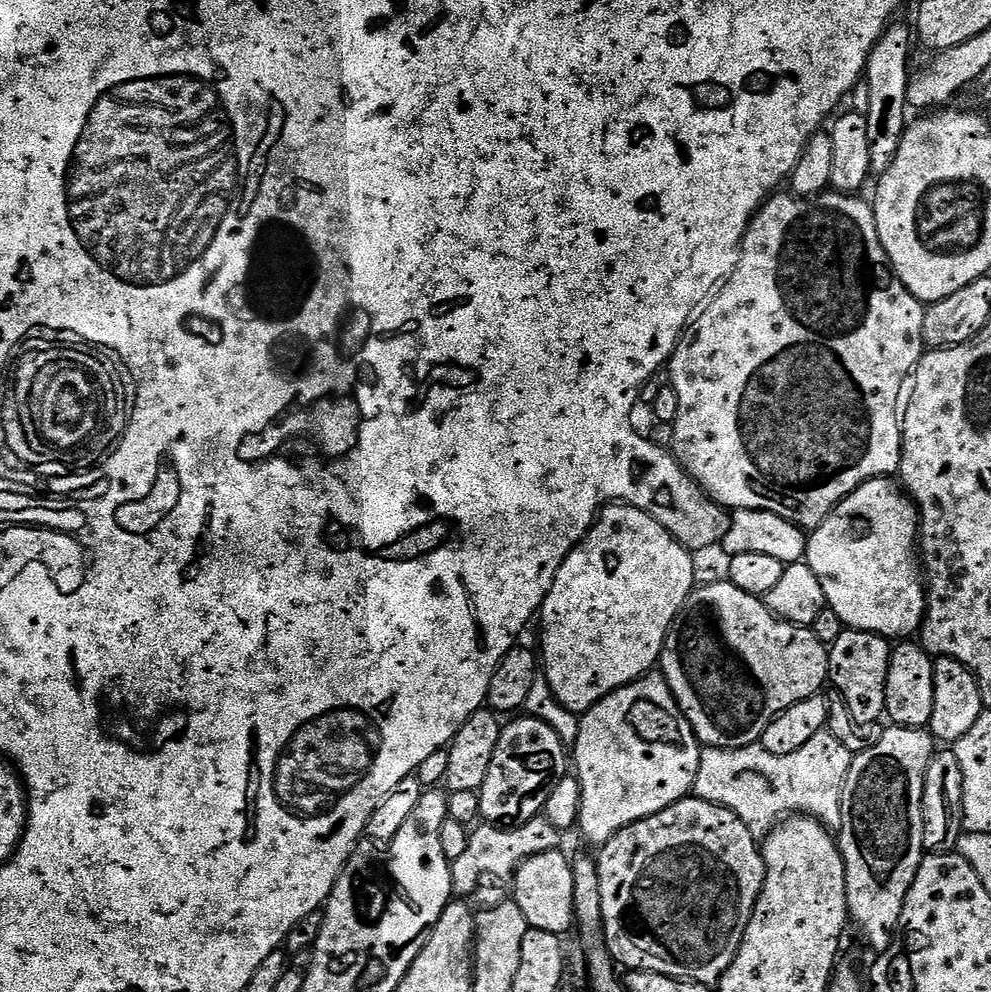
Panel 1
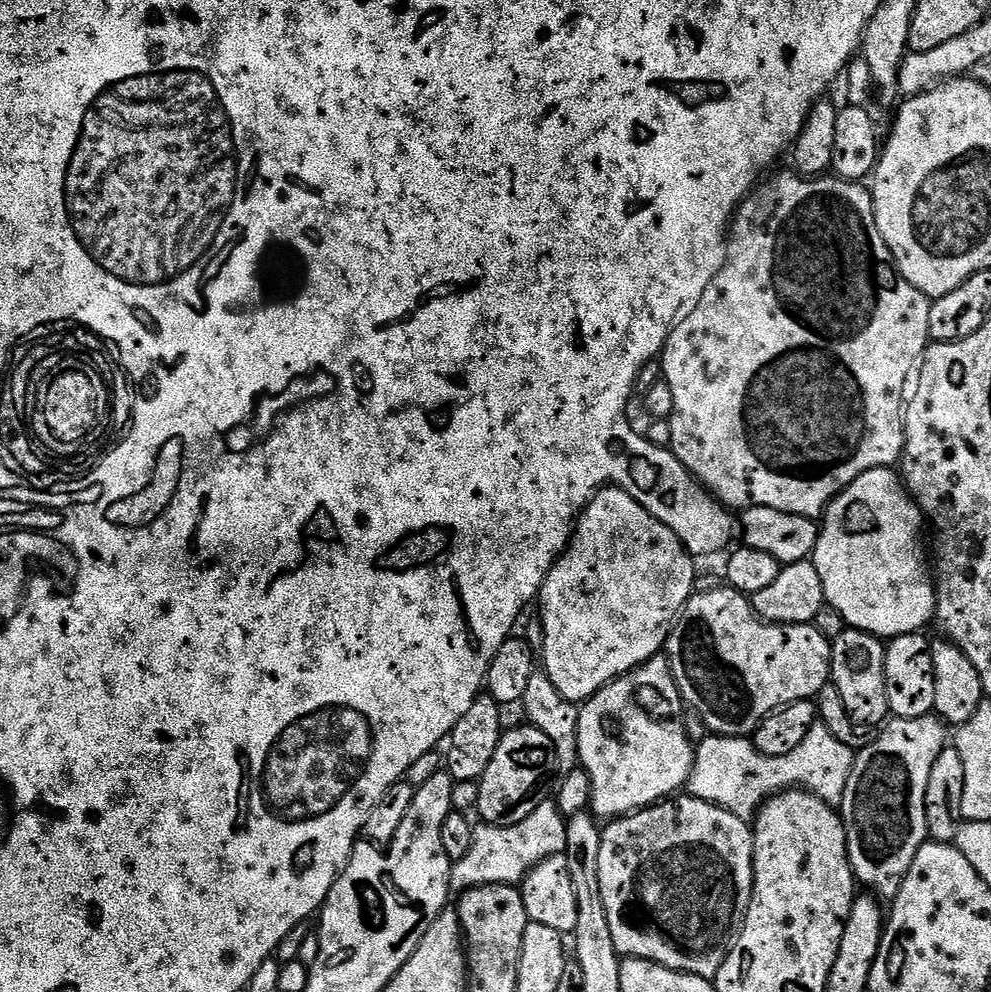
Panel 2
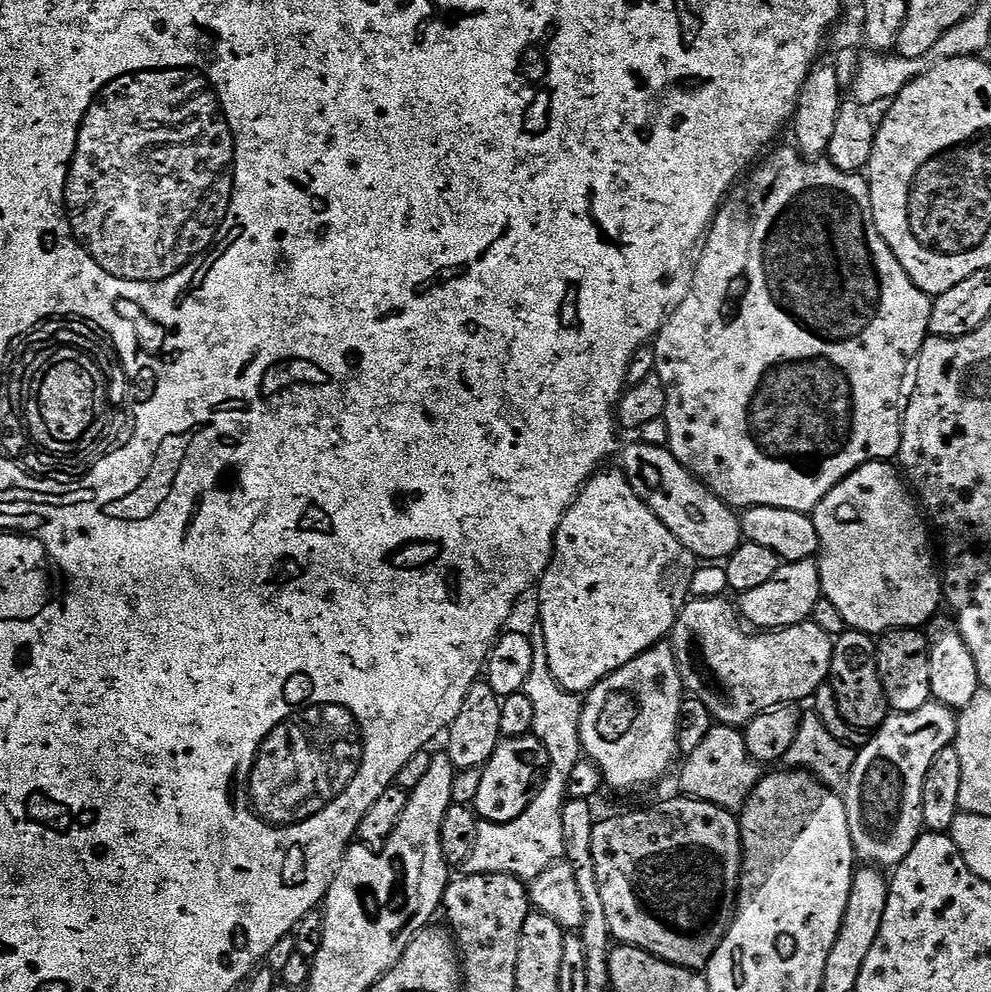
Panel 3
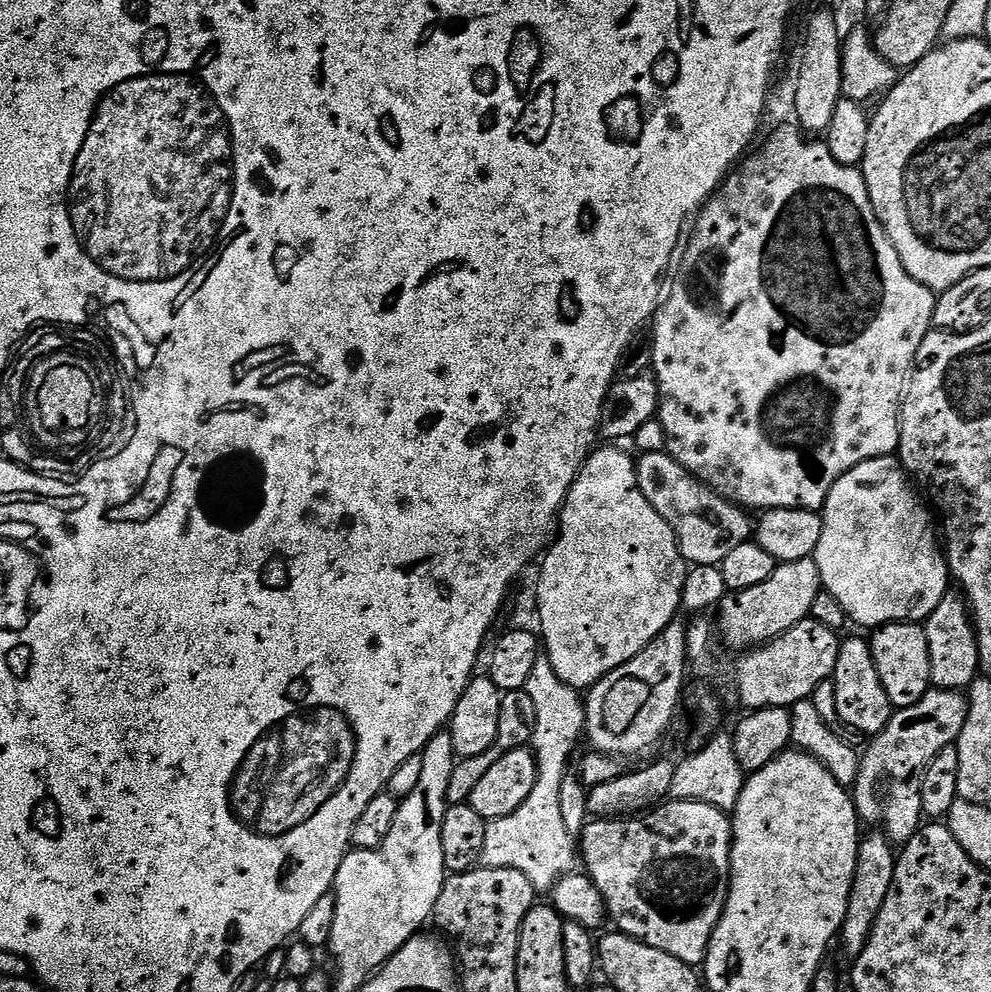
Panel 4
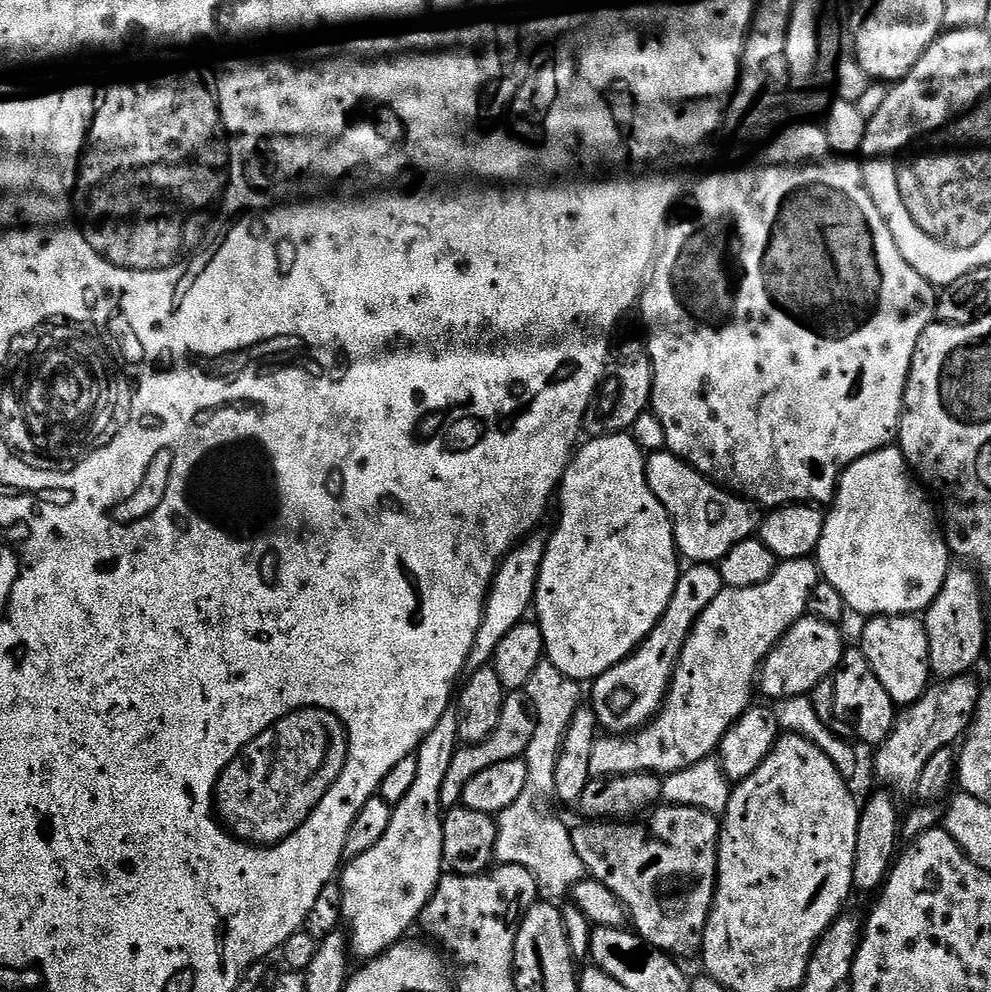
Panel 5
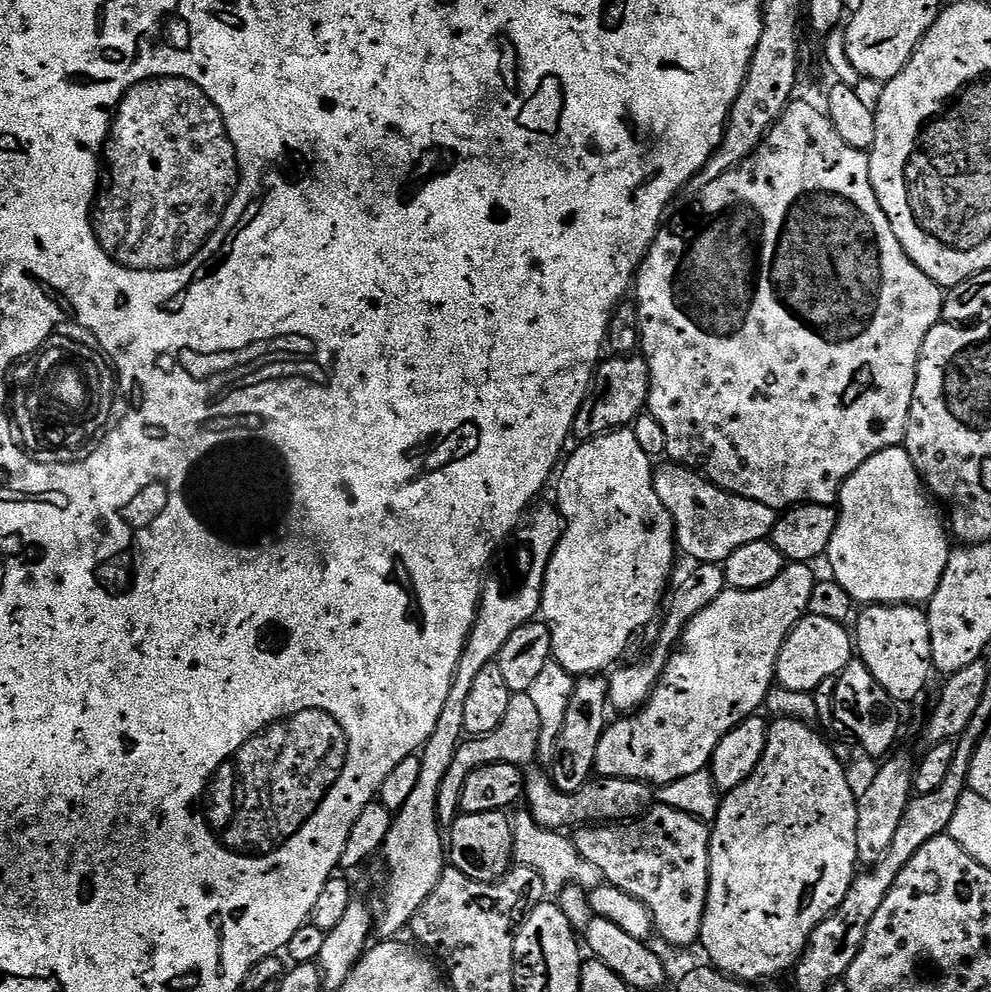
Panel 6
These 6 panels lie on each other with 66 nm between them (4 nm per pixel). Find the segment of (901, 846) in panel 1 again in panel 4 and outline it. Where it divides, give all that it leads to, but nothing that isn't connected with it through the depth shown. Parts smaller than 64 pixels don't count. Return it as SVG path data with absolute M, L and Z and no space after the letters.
M930 690L909 708L893 711L890 722L871 741L872 744L860 758L860 769L854 785L854 803L857 817L865 825L877 824L879 831L893 845L903 846L922 824L922 794L920 784L924 780L924 772L930 762L943 748L953 747L960 737L962 726L968 717L968 705L965 697L956 690Z

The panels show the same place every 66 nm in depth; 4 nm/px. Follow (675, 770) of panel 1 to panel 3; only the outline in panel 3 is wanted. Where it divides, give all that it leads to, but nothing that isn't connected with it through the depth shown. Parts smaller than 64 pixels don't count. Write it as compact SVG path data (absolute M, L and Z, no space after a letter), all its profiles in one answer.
M661 642L656 647L647 648L642 654L638 654L638 658L626 662L626 666L622 666L617 672L610 673L605 680L600 680L592 687L591 692L587 693L586 699L583 701L584 709L580 719L580 747L583 755L599 768L603 783L607 787L608 784L612 788L636 788L639 784L652 784L671 766L672 759L676 756L676 727L680 724L680 695L685 695L685 692L686 689L684 683L680 681L671 643Z

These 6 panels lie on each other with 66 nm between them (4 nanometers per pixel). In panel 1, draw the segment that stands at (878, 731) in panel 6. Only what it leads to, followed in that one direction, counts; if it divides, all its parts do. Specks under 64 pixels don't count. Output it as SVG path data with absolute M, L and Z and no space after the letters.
M846 630L828 648L828 680L842 694L854 722L875 724L885 719L886 674L893 645L876 632Z

